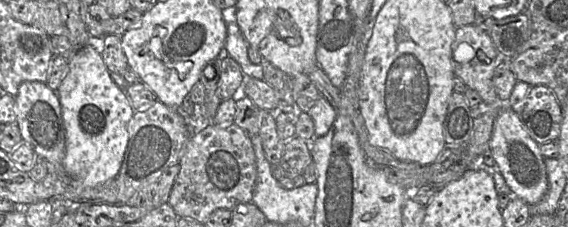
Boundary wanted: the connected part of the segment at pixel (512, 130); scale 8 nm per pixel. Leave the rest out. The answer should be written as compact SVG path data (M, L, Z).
M507 105L499 112L494 122L489 148L514 197L522 199L530 206L544 198L549 183L540 145L530 137L521 116Z

